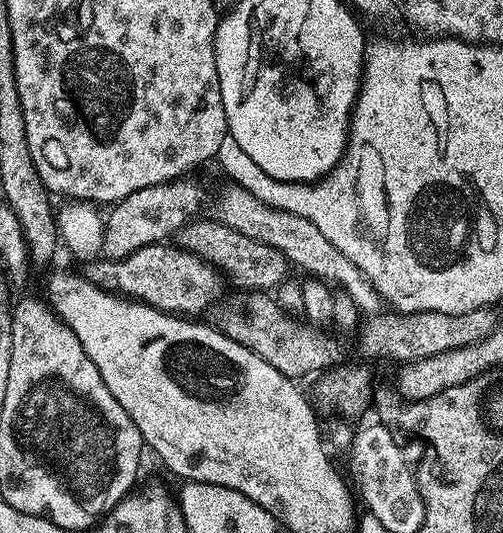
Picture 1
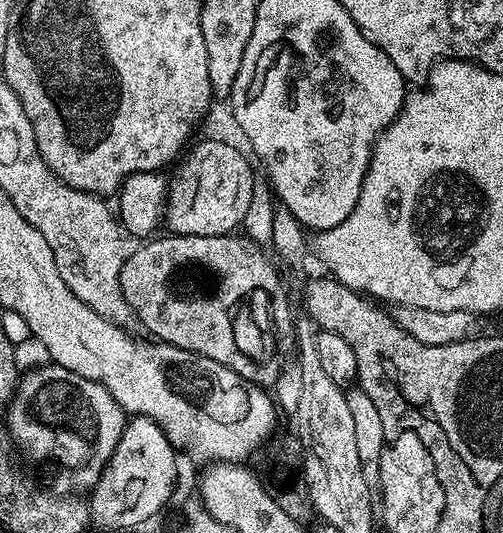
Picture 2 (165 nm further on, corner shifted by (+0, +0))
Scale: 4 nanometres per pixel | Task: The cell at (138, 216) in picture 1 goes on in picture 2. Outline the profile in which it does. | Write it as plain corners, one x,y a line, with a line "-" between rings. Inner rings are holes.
216,138
198,143
186,156
169,185
164,219
166,226
169,226
167,229
173,235
188,237
233,233
243,223
250,198
253,197
256,177
251,159
234,145

